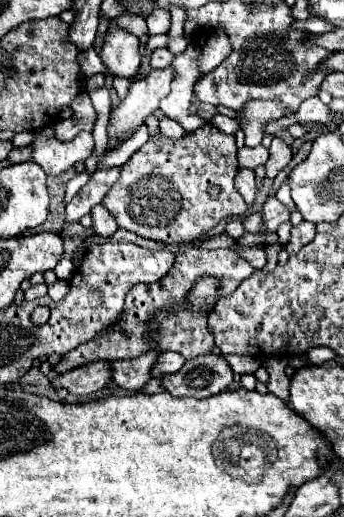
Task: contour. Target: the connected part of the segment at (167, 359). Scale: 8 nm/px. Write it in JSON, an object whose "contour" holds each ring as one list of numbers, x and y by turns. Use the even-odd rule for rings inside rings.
{"contour":[[163,353,161,359,157,359,157,363,153,365,151,377,159,377,159,375,167,375,167,373,175,373,183,367,185,359,177,353]]}

